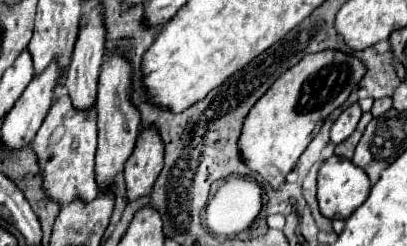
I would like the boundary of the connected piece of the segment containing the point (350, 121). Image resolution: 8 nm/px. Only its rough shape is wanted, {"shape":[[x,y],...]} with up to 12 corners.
{"shape":[[351,104],[333,122],[331,142],[339,144],[353,134],[361,114]]}

